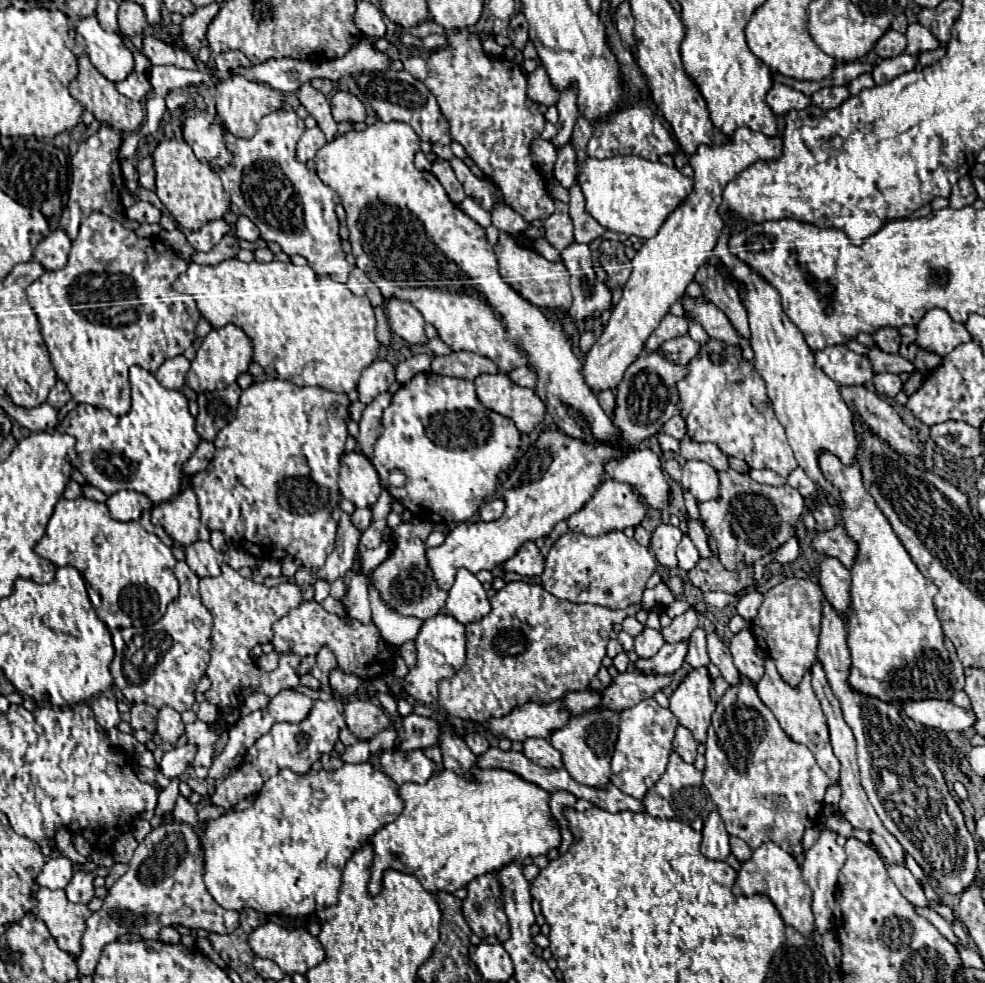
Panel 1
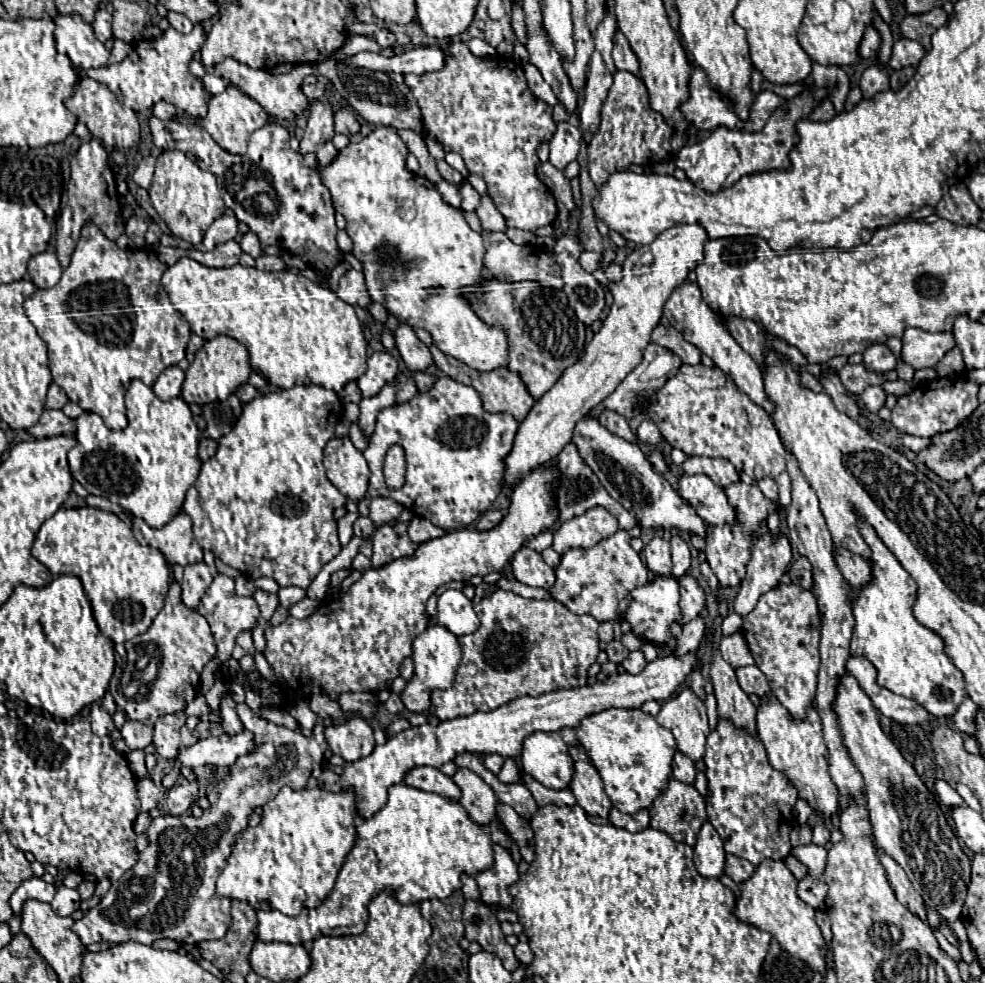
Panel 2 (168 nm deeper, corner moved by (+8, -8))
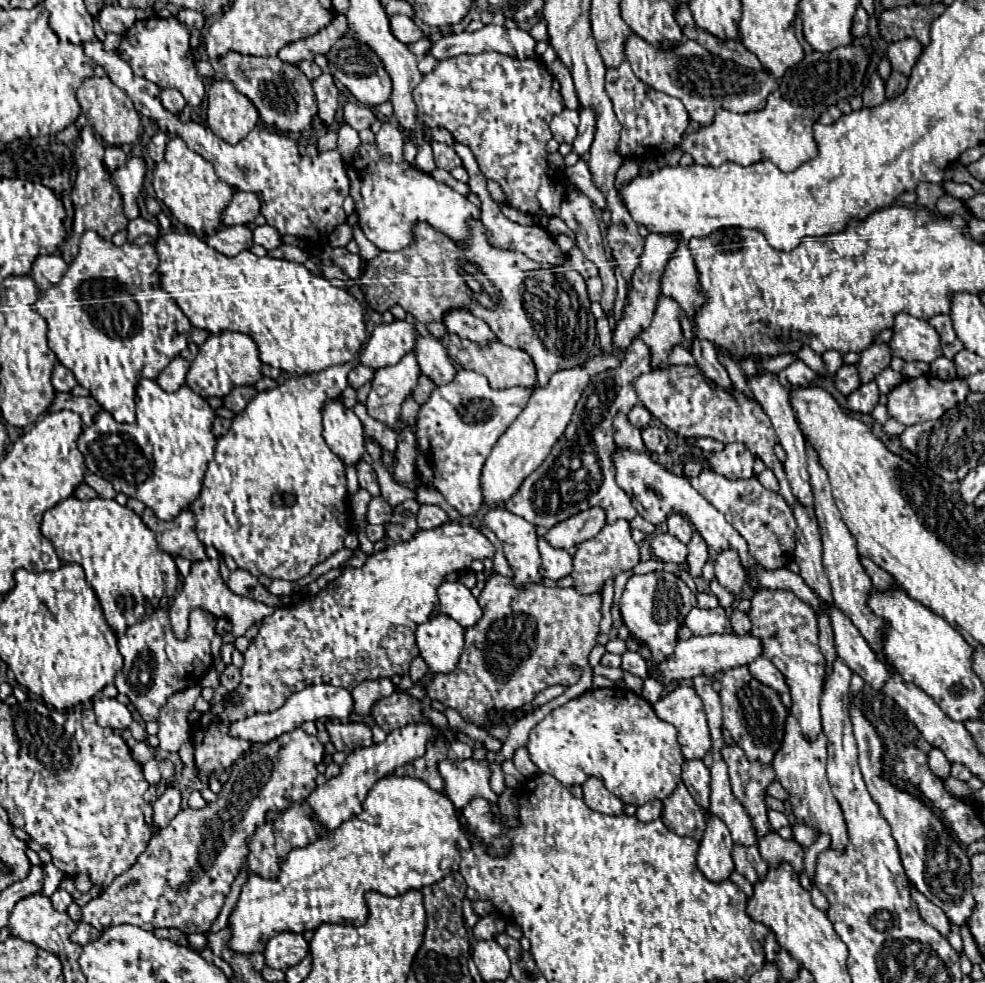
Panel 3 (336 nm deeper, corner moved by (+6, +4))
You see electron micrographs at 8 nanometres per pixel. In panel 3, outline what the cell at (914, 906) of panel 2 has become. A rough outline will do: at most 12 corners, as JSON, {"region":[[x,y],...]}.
{"region":[[911,888],[911,896],[929,926],[947,938],[951,924],[943,910]]}

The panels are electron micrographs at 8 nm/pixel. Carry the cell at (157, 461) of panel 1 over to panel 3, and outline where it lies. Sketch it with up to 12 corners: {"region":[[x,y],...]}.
{"region":[[189,386],[101,412],[85,466],[173,520],[201,492],[215,412]]}

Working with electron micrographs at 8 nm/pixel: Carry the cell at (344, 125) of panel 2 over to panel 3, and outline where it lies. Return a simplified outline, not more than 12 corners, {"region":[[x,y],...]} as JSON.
{"region":[[345,104],[345,122],[359,130],[373,124],[369,106]]}

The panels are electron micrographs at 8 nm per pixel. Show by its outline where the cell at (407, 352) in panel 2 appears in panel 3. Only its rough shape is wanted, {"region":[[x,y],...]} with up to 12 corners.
{"region":[[419,338],[415,356],[435,386],[457,374],[437,338]]}

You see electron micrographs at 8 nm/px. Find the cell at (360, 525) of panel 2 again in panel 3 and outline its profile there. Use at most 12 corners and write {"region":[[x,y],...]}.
{"region":[[383,496],[369,502],[367,522],[387,524],[393,508]]}

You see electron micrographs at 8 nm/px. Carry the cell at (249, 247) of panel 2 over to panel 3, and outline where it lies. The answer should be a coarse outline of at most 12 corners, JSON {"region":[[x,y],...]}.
{"region":[[269,224],[253,230],[255,244],[265,250],[275,250],[281,234]]}

